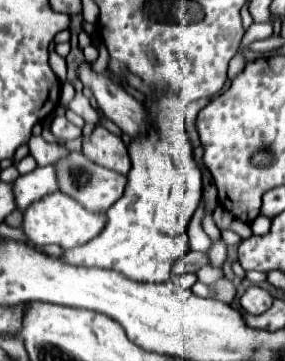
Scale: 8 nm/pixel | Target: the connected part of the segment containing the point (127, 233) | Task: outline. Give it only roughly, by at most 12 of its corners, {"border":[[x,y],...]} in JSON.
{"border":[[159,95],[133,139],[101,235],[61,257],[139,283],[171,279],[203,193],[183,125]]}

